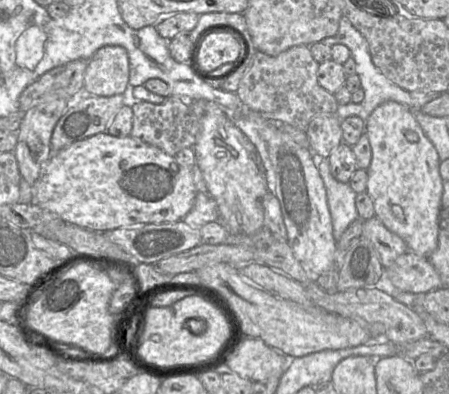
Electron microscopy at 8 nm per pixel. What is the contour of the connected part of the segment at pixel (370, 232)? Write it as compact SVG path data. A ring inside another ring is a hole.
M376 216L364 220L360 238L365 238L373 244L384 269L388 268L397 257L408 251L404 240L387 229Z

